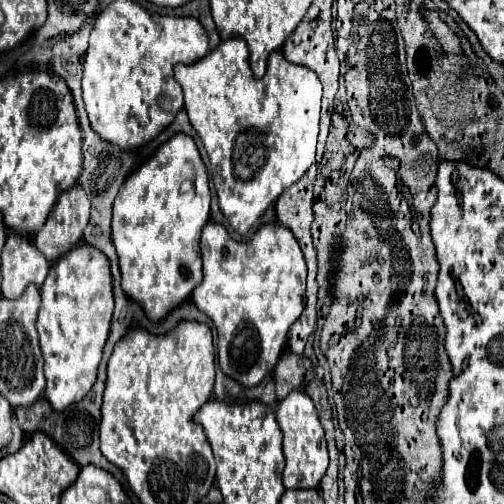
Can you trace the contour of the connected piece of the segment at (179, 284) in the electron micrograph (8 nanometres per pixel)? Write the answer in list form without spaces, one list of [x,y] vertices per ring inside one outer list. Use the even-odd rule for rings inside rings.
[[[178,133],[168,139],[122,185],[112,215],[112,241],[120,257],[122,289],[144,307],[152,321],[164,319],[202,281],[200,231],[208,219],[208,175],[190,135]]]

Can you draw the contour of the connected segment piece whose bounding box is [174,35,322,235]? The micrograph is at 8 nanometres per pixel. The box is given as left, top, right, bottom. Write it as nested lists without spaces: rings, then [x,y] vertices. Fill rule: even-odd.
[[[238,35],[224,39],[194,65],[178,63],[174,67],[174,77],[182,85],[188,119],[210,157],[212,181],[216,185],[220,209],[228,217],[230,225],[244,235],[266,207],[274,203],[284,189],[294,185],[314,163],[322,85],[312,69],[286,61],[280,51],[270,53],[266,75],[256,79],[248,63],[248,49]]]

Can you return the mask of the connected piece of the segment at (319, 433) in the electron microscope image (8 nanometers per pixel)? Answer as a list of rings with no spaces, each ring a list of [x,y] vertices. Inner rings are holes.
[[[302,391],[288,393],[288,397],[282,399],[276,407],[276,419],[284,433],[284,457],[286,457],[284,485],[286,489],[316,489],[328,469],[328,451],[326,451],[324,429],[318,421],[318,413],[316,413],[312,399]]]

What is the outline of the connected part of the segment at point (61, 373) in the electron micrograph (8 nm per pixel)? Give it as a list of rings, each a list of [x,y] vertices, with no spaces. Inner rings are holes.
[[[80,243],[50,267],[40,291],[42,307],[36,325],[46,361],[44,395],[54,409],[64,409],[66,405],[80,401],[96,381],[114,311],[110,261],[98,247]]]

